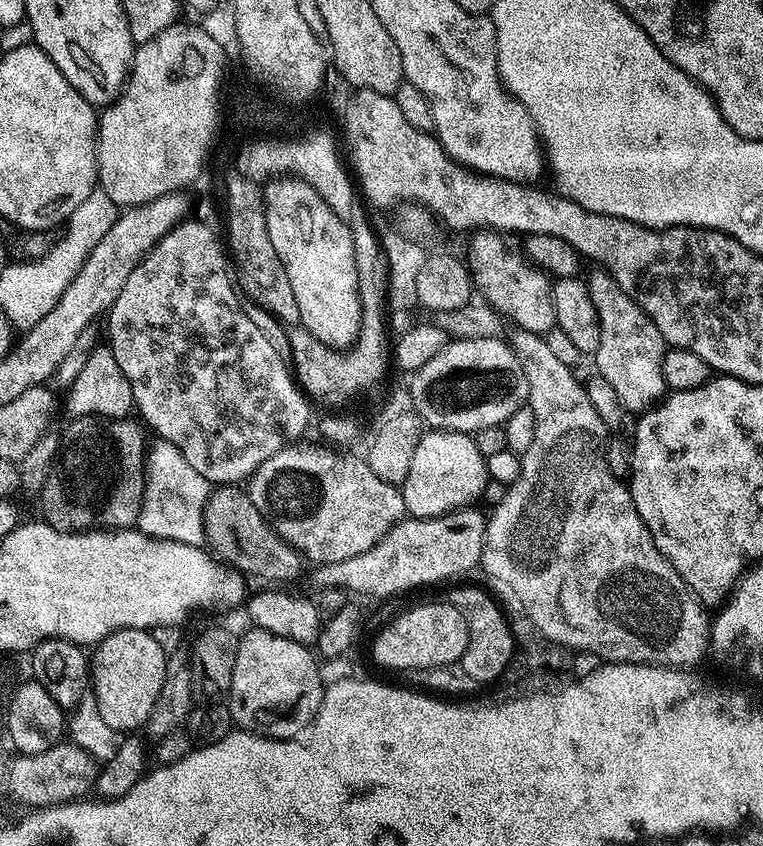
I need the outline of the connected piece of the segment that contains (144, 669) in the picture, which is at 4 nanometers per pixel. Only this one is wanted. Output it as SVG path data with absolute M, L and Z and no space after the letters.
M120 628L112 632L95 645L90 656L90 688L102 718L106 718L106 726L110 726L118 734L128 734L131 728L143 729L148 723L148 715L154 706L154 698L158 698L158 690L162 690L162 682L166 678L169 657L164 656L164 648L155 640L151 631L142 628Z

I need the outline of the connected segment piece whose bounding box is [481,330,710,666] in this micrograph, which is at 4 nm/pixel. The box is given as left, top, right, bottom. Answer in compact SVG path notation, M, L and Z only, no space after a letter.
M518 330L514 332L510 347L522 366L522 374L526 374L528 383L527 407L534 410L534 442L530 442L530 450L522 454L520 473L514 483L507 485L508 493L500 505L493 507L484 525L484 549L481 561L488 565L489 572L496 572L500 580L508 580L508 588L528 604L528 612L536 616L536 624L540 624L542 634L555 643L561 644L568 650L588 651L604 662L618 664L643 664L651 662L661 666L696 666L704 655L710 652L710 616L707 616L705 605L697 600L696 595L686 586L686 582L670 566L670 562L654 546L654 538L642 522L638 510L632 501L629 485L623 479L610 474L610 466L604 457L604 446L610 433L604 427L602 418L598 418L598 410L590 406L588 389L583 383L576 381L576 376L571 372L569 361L557 358L546 346L544 336L535 332Z

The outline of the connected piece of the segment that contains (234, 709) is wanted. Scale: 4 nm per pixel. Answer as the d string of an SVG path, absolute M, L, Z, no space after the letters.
M252 626L249 632L239 637L236 645L236 657L234 658L234 674L232 675L232 686L226 693L226 703L229 712L232 713L232 723L237 729L246 732L255 732L258 736L266 736L277 740L291 740L301 735L300 731L307 729L312 721L316 718L316 711L320 709L320 703L324 697L326 687L325 681L320 681L320 668L316 665L317 657L314 655L313 649L306 644L299 644L290 638L282 638L278 634L270 634L266 630Z

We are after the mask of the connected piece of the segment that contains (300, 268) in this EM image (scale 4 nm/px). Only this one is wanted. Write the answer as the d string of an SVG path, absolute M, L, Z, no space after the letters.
M295 178L269 179L262 188L265 202L266 227L269 230L270 242L274 242L274 250L278 250L278 258L282 258L282 266L286 266L286 278L290 278L290 287L294 290L294 298L298 302L300 324L304 326L314 338L322 342L329 349L348 350L356 341L360 328L360 300L358 288L358 271L355 270L354 242L352 232L344 220L324 204L322 198L306 182Z

